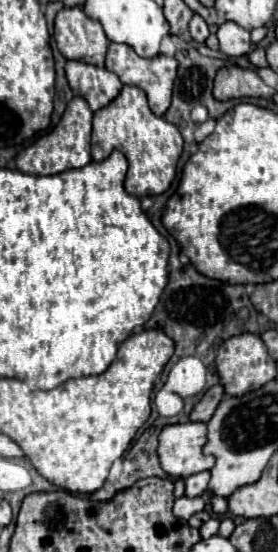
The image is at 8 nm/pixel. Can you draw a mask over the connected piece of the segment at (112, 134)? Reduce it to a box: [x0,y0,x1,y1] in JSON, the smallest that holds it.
[92,85,184,197]

